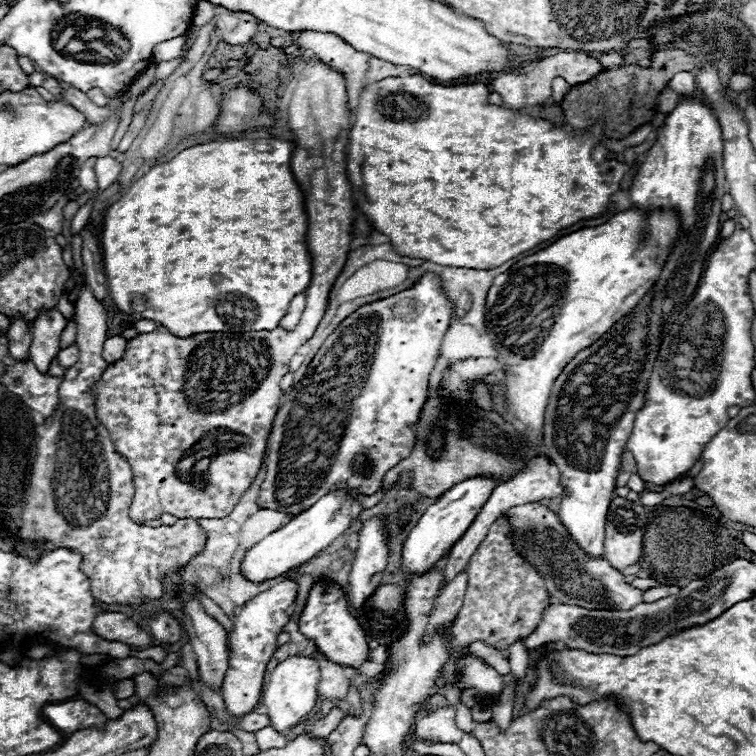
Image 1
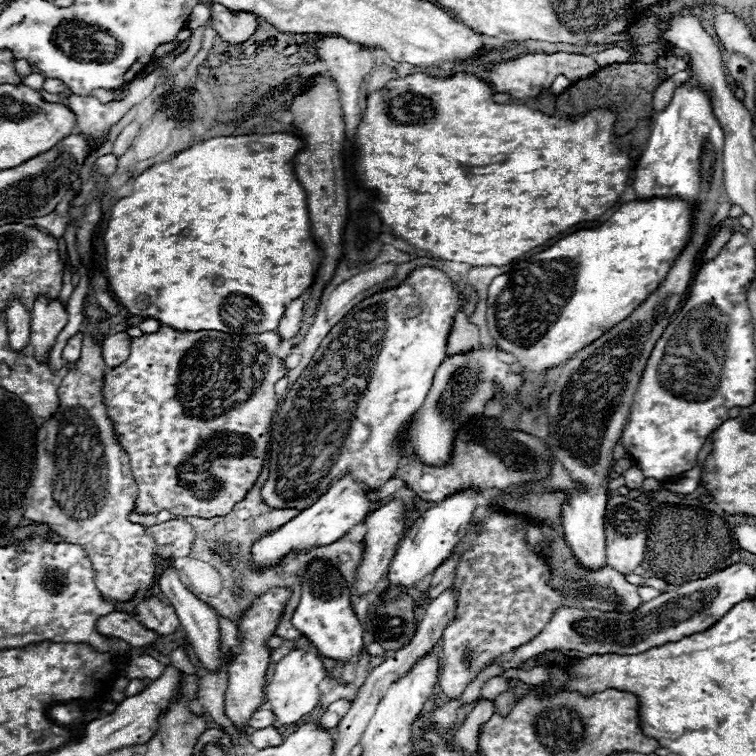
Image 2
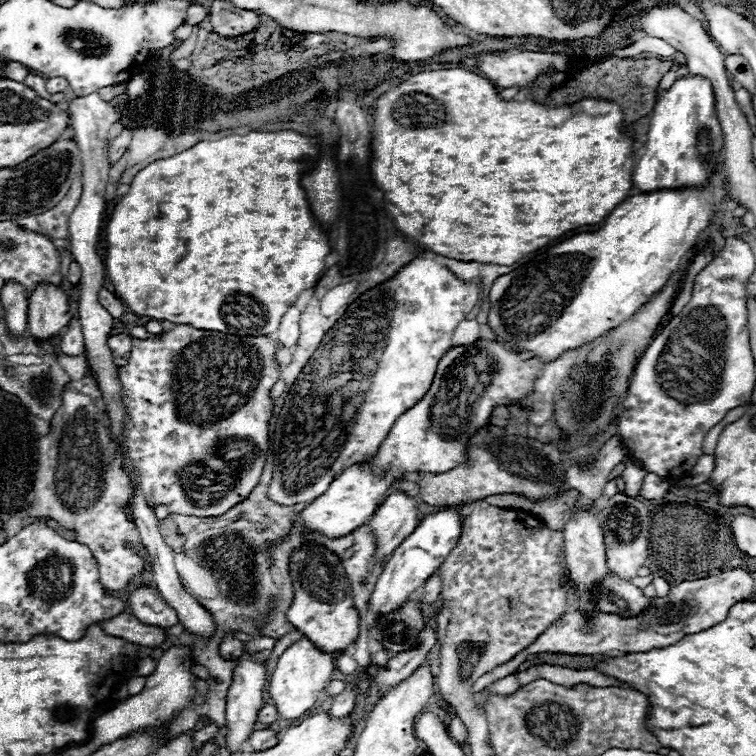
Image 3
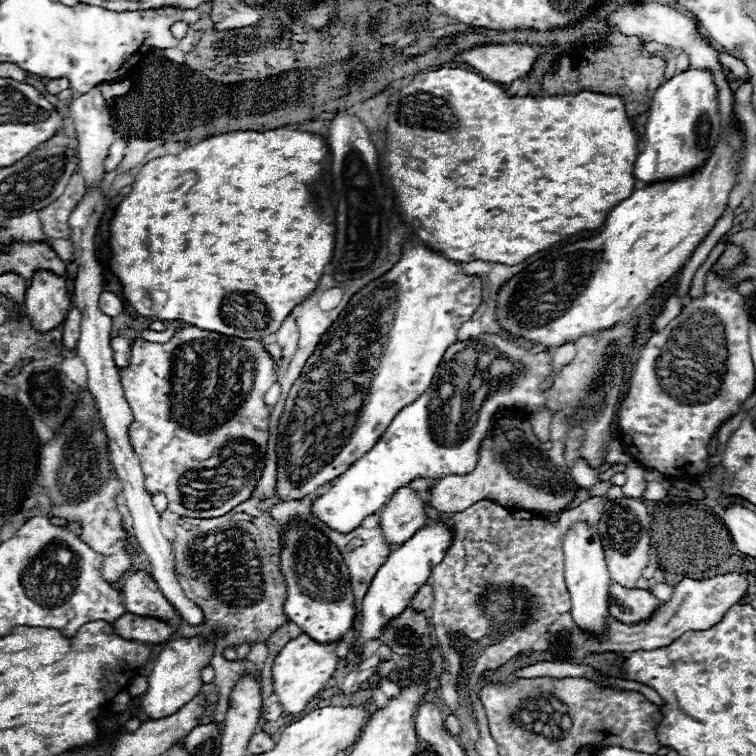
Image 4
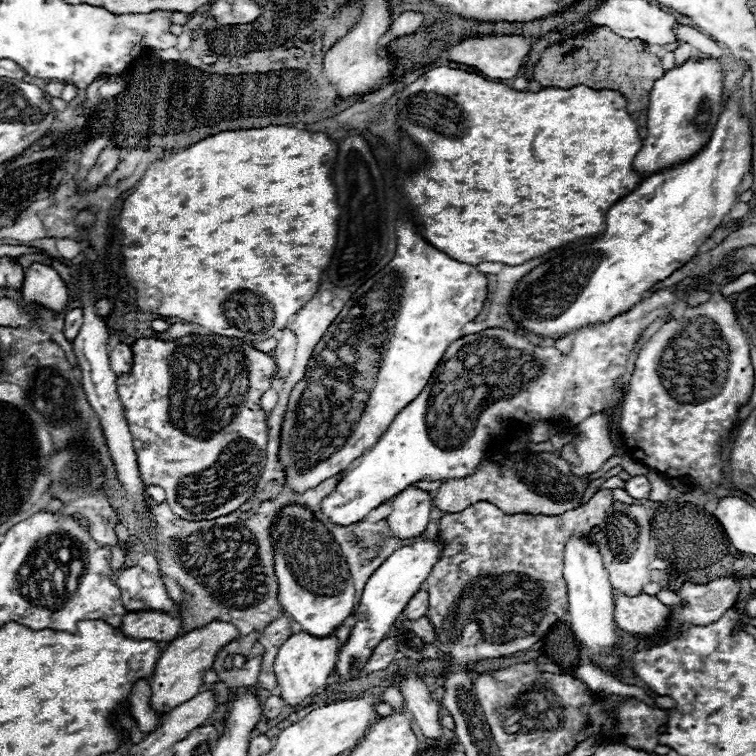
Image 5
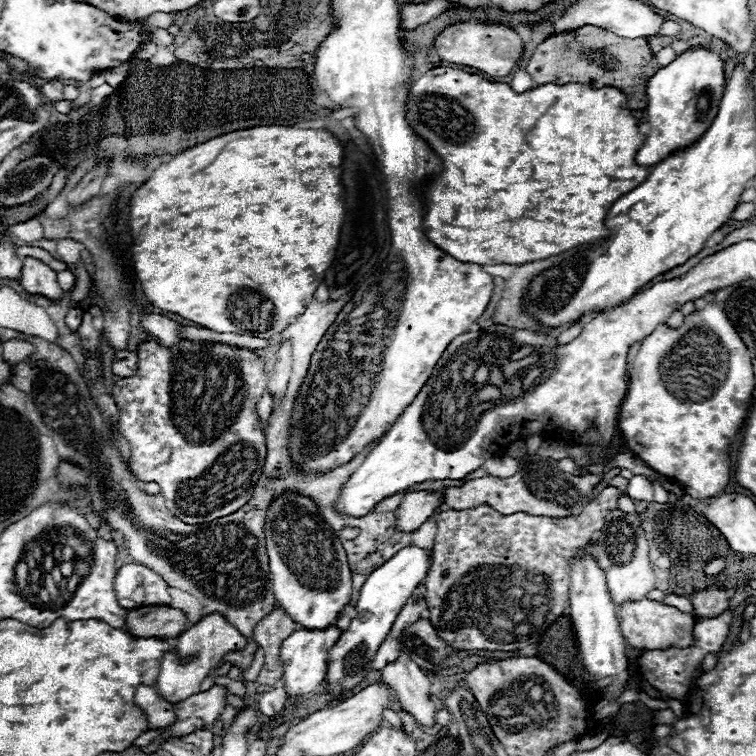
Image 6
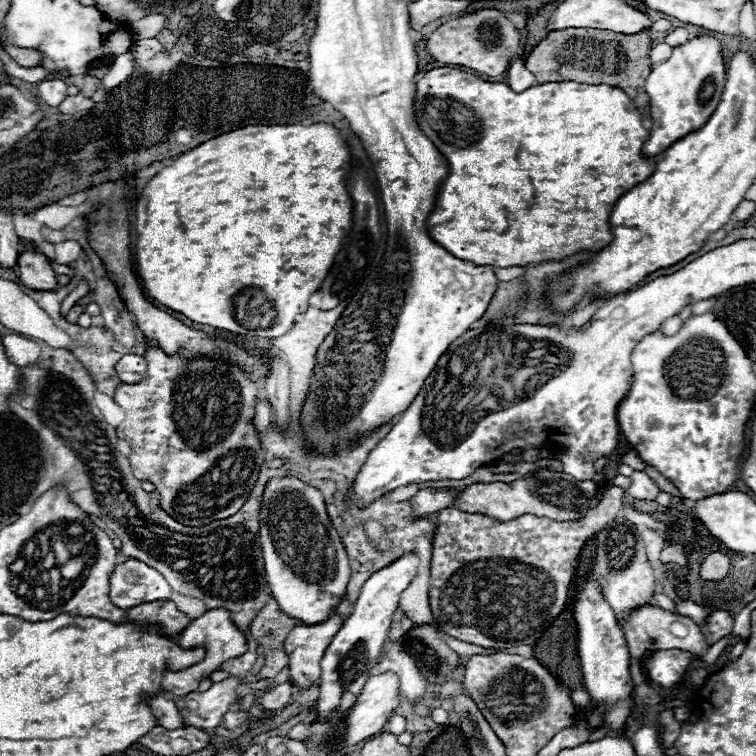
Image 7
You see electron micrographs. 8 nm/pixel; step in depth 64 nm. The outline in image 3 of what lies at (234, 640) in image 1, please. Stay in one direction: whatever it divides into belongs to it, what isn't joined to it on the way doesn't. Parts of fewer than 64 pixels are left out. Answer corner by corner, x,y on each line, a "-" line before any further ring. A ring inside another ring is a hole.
242,654
236,660
234,668
234,680
230,684
230,692
226,694
226,742
228,750
234,754
240,750
242,742
248,740
248,736
256,730
256,716
260,708
264,706
264,684
266,684
266,664
250,660
250,654

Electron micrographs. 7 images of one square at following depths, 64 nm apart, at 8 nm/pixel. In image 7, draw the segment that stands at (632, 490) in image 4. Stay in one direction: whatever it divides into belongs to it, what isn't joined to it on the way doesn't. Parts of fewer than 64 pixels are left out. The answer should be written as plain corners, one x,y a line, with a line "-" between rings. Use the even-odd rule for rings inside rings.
634,472
632,484
626,490
626,494
630,494
632,498
638,498
638,500
654,500
658,492
660,492
660,488
648,478
646,472

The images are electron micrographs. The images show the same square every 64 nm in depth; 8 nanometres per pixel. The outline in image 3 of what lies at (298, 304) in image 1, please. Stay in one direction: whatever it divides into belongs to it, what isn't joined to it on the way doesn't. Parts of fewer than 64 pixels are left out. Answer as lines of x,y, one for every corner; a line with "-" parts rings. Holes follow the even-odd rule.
290,306
286,316
282,316
276,338
284,348
290,348
298,342
298,336
300,336
300,310
296,306

